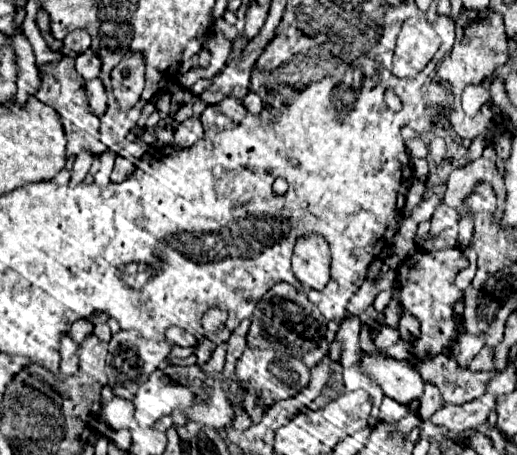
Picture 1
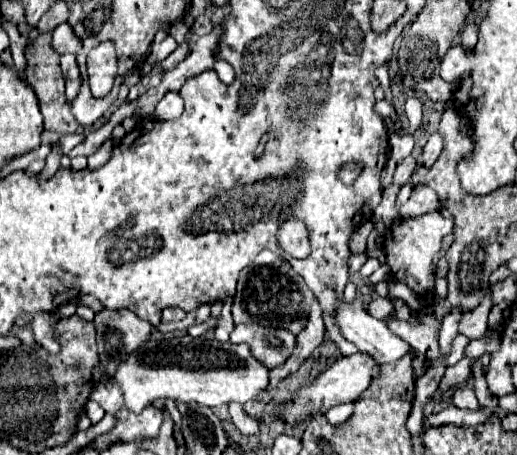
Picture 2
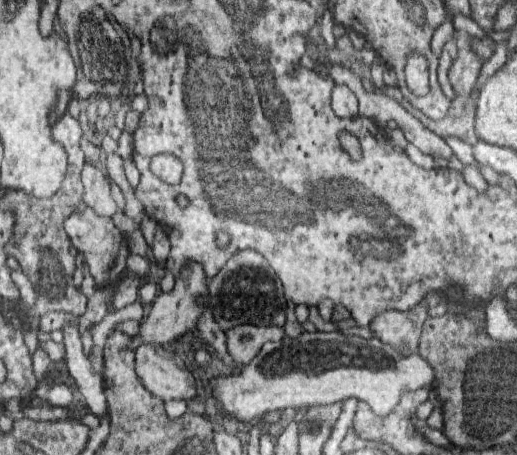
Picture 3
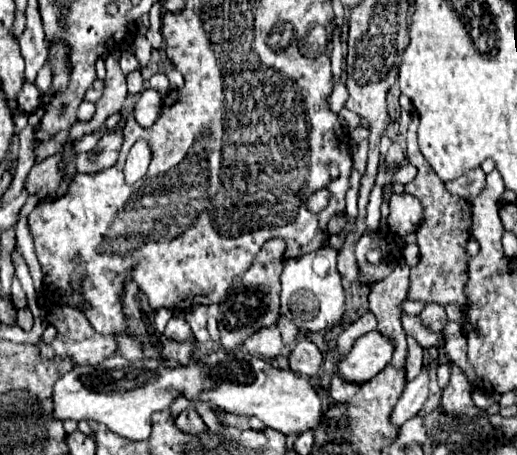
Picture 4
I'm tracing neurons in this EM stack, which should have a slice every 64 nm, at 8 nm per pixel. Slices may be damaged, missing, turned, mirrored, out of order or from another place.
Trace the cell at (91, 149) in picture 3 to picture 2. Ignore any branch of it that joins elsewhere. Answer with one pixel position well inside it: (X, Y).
(432, 148)

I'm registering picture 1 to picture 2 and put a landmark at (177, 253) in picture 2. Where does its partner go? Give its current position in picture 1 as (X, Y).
(192, 275)

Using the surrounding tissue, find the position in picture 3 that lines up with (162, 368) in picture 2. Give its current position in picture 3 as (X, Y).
(354, 368)

